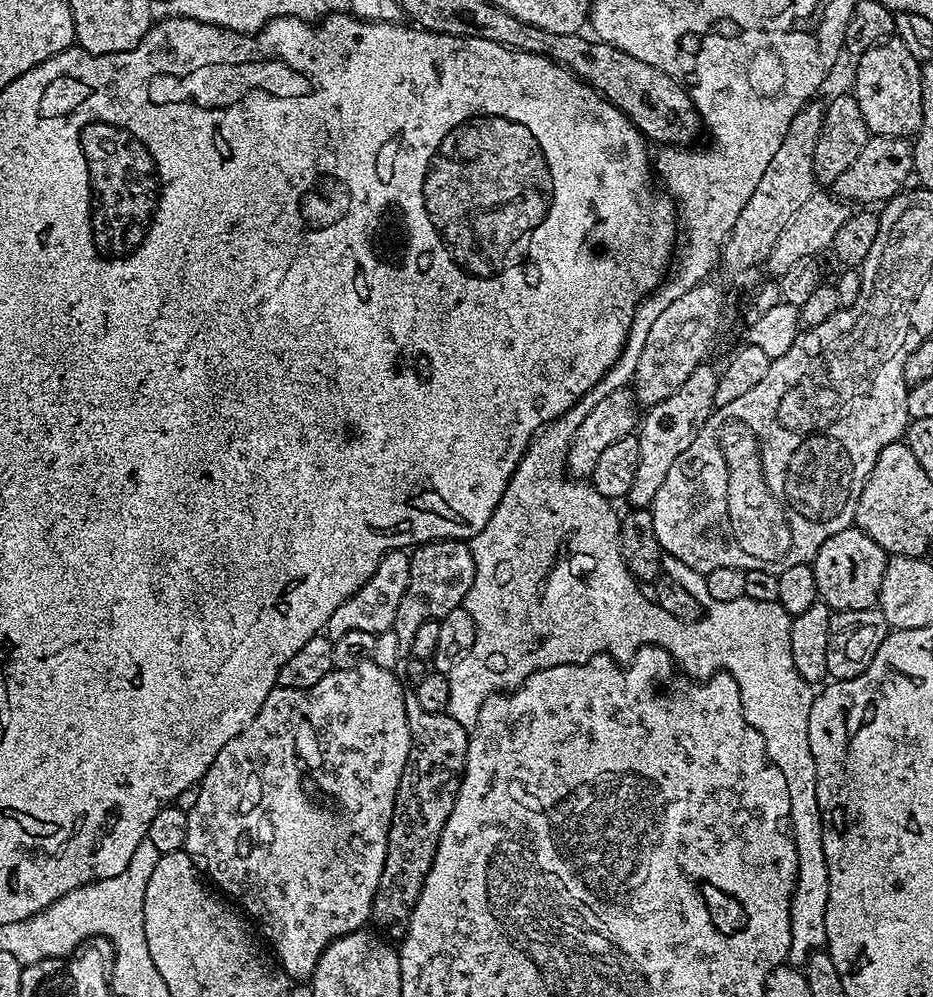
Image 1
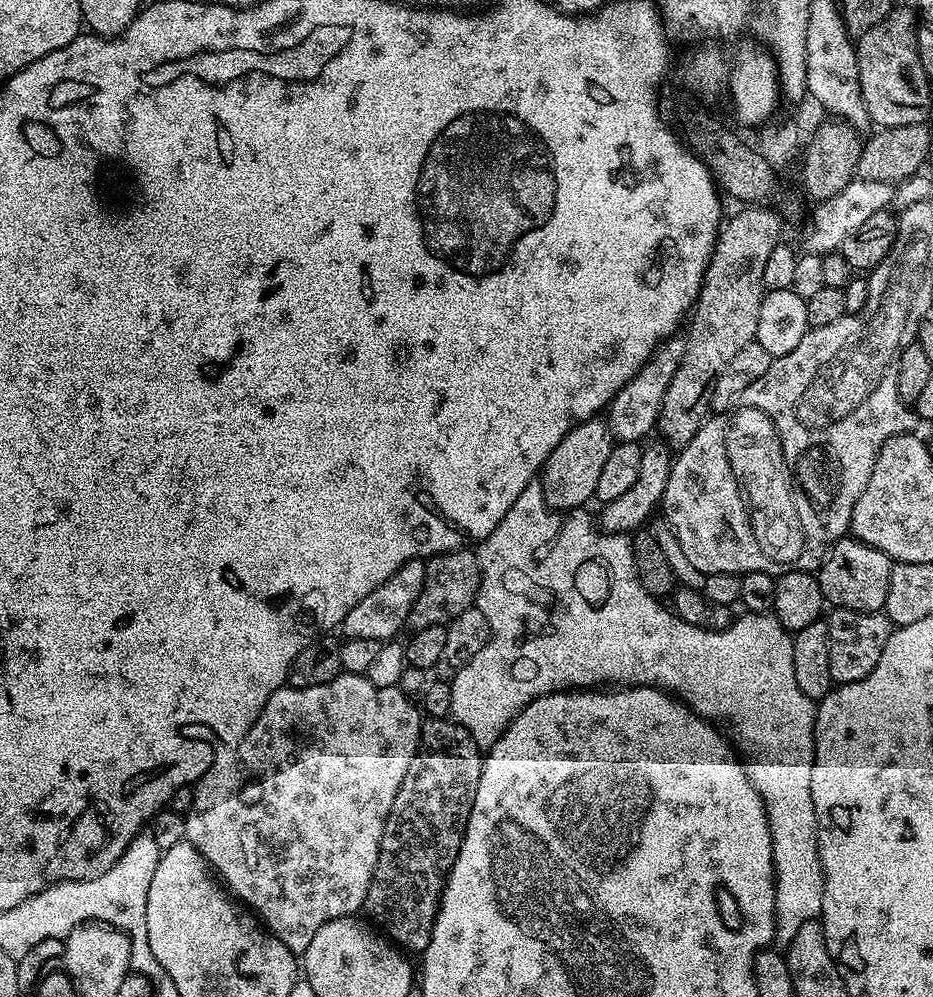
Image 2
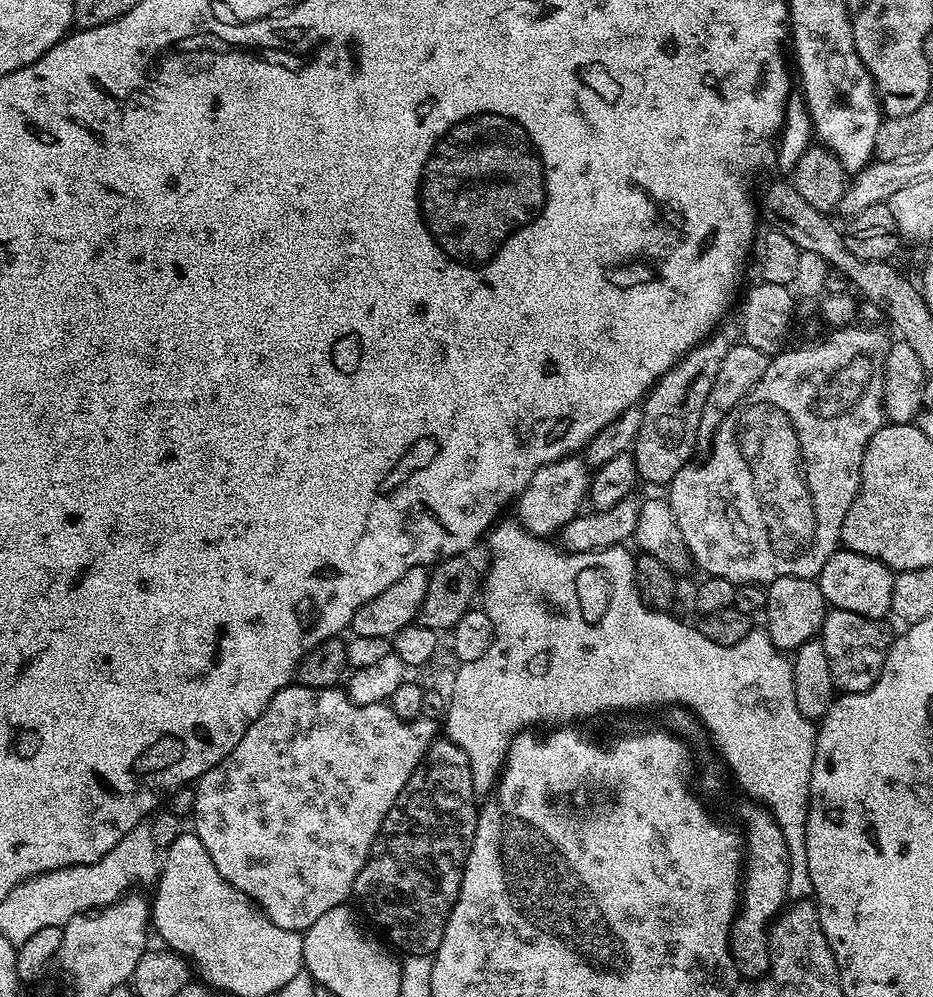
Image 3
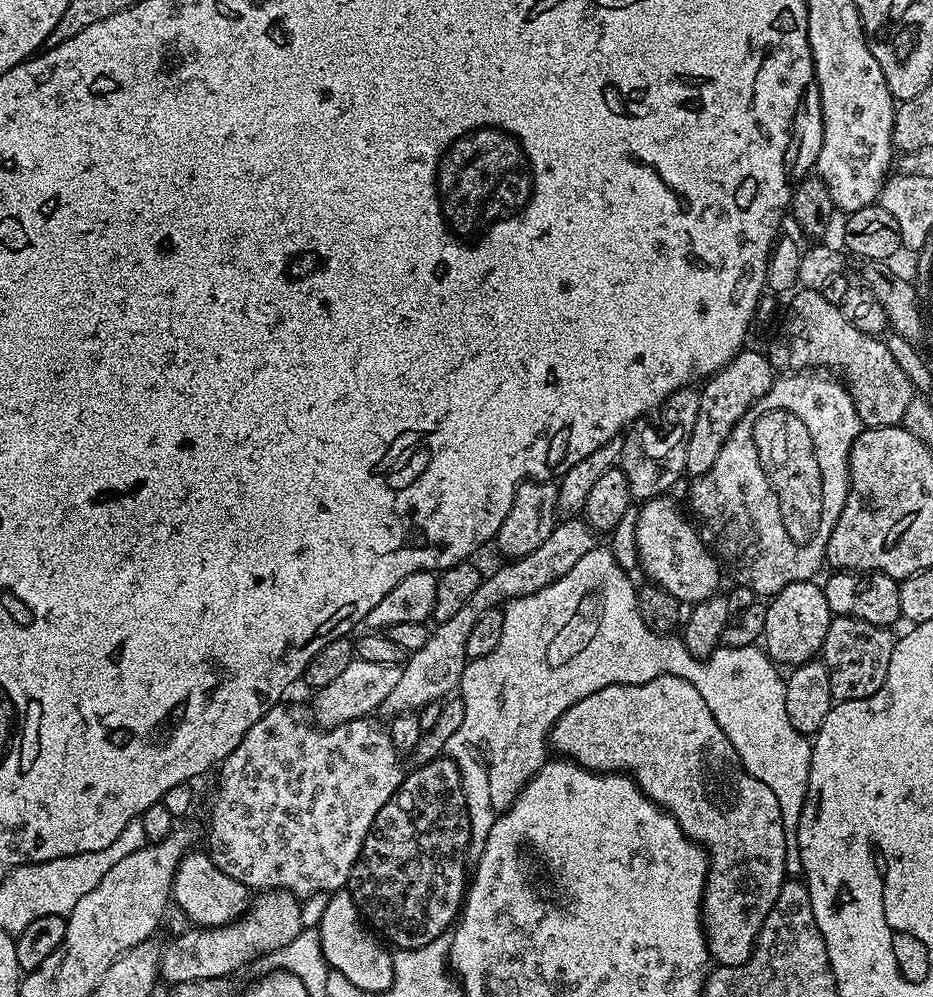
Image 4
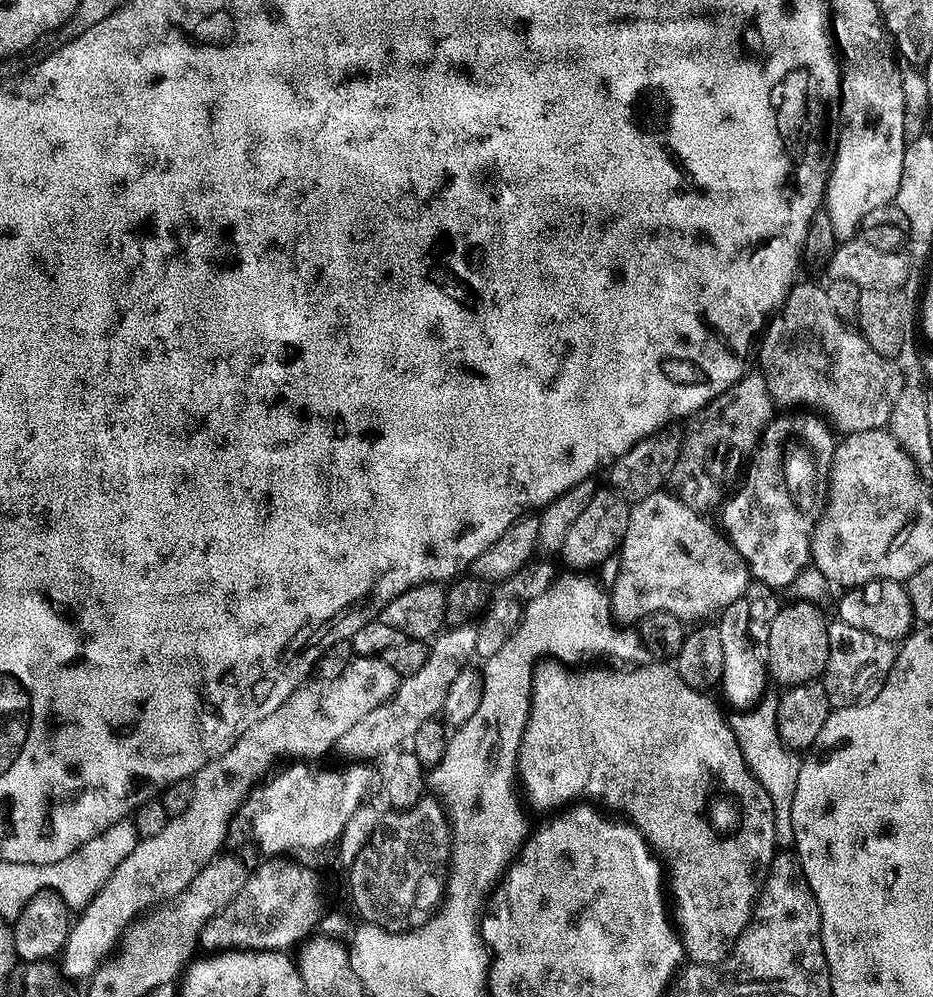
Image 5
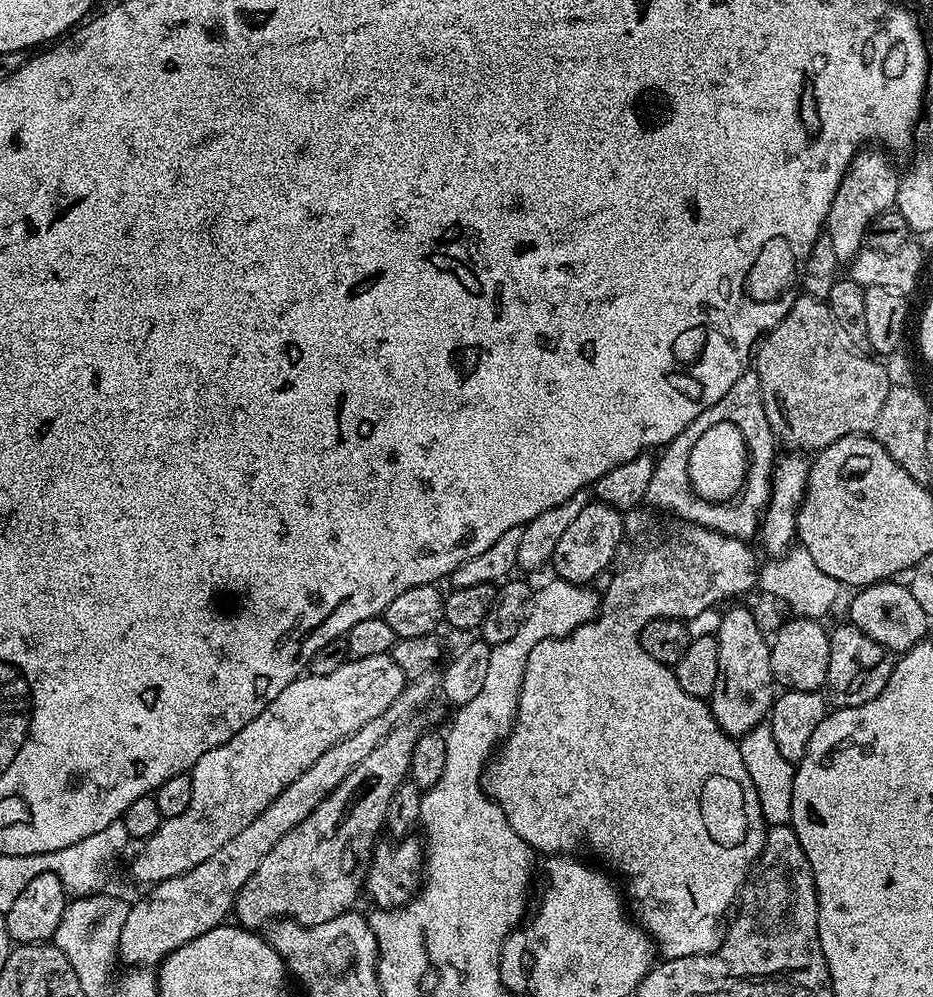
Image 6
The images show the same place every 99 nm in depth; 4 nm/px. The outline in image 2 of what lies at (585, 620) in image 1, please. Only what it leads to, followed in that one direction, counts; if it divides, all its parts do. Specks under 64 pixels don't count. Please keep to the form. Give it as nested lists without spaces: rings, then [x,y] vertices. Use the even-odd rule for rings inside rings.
[[[533,482],[528,484],[514,502],[510,506],[510,510],[506,510],[506,518],[502,518],[502,522],[498,522],[496,529],[487,536],[486,539],[481,540],[478,545],[478,555],[480,558],[480,589],[476,595],[475,607],[480,609],[481,614],[486,618],[488,623],[488,641],[486,646],[482,646],[482,650],[478,650],[478,654],[474,654],[474,658],[470,658],[470,662],[466,662],[463,666],[455,669],[454,675],[451,677],[450,683],[452,686],[452,693],[450,694],[450,706],[452,707],[450,716],[457,724],[460,724],[476,739],[477,745],[490,746],[504,733],[505,728],[512,719],[515,718],[524,707],[532,700],[537,700],[540,696],[545,696],[551,692],[563,692],[565,690],[588,690],[593,686],[643,686],[645,688],[662,688],[665,692],[681,699],[697,716],[709,722],[721,722],[725,720],[726,723],[732,727],[732,732],[749,748],[748,760],[746,756],[746,767],[748,769],[748,777],[754,786],[754,790],[758,790],[758,794],[764,803],[764,809],[768,814],[768,825],[770,826],[770,838],[772,839],[772,861],[776,867],[776,938],[774,941],[775,947],[780,950],[787,950],[794,942],[794,938],[798,934],[798,930],[802,930],[802,926],[811,924],[820,920],[820,911],[822,910],[822,898],[824,897],[824,871],[822,870],[822,862],[820,861],[820,851],[818,850],[818,838],[816,837],[816,815],[814,814],[814,798],[810,794],[810,774],[812,773],[812,763],[816,757],[816,709],[817,705],[810,698],[806,698],[806,694],[802,694],[802,690],[798,690],[798,681],[794,678],[794,650],[792,649],[792,642],[794,639],[793,633],[782,626],[782,622],[778,622],[775,614],[744,614],[744,617],[733,619],[732,625],[724,628],[721,632],[711,632],[710,630],[702,630],[698,626],[690,626],[690,622],[682,622],[682,618],[678,618],[675,612],[664,608],[657,597],[652,596],[646,590],[642,590],[642,586],[636,580],[636,567],[634,566],[634,558],[632,557],[632,542],[627,535],[617,534],[614,532],[606,532],[598,527],[597,521],[592,520],[587,516],[587,511],[584,510],[553,510],[549,508],[544,495],[540,490],[539,483]]]

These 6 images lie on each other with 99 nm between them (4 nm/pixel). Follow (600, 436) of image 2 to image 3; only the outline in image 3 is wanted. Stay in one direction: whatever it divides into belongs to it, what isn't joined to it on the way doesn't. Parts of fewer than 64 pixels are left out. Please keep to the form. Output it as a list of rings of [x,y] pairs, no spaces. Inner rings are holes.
[[[576,454],[563,456],[560,460],[537,468],[514,504],[519,524],[535,536],[555,537],[575,516],[581,515],[589,483],[590,469]]]

